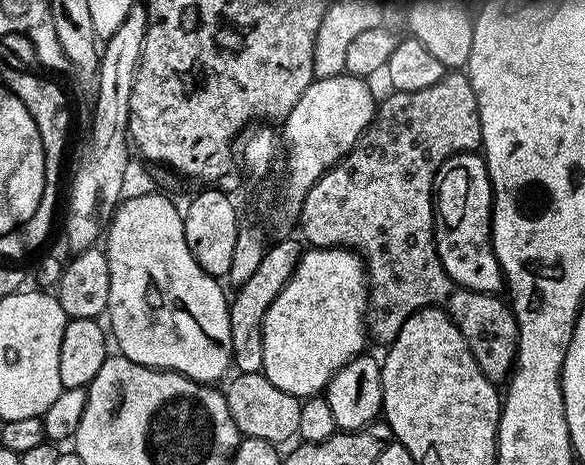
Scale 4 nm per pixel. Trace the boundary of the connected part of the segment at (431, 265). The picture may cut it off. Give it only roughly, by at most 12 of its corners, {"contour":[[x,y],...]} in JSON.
{"contour":[[467,72],[389,92],[312,187],[384,347],[432,301],[436,173],[482,145]]}

